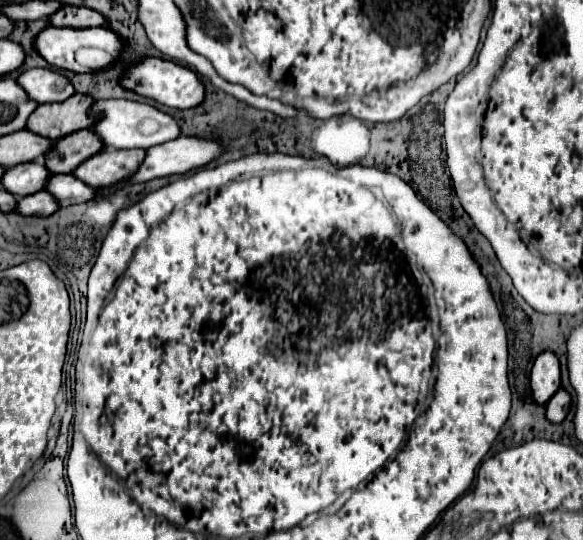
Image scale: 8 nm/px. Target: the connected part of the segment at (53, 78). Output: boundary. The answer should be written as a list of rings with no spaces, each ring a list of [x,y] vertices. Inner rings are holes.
[[[27,69],[17,77],[17,83],[37,103],[65,101],[75,93],[69,79],[53,69]]]

